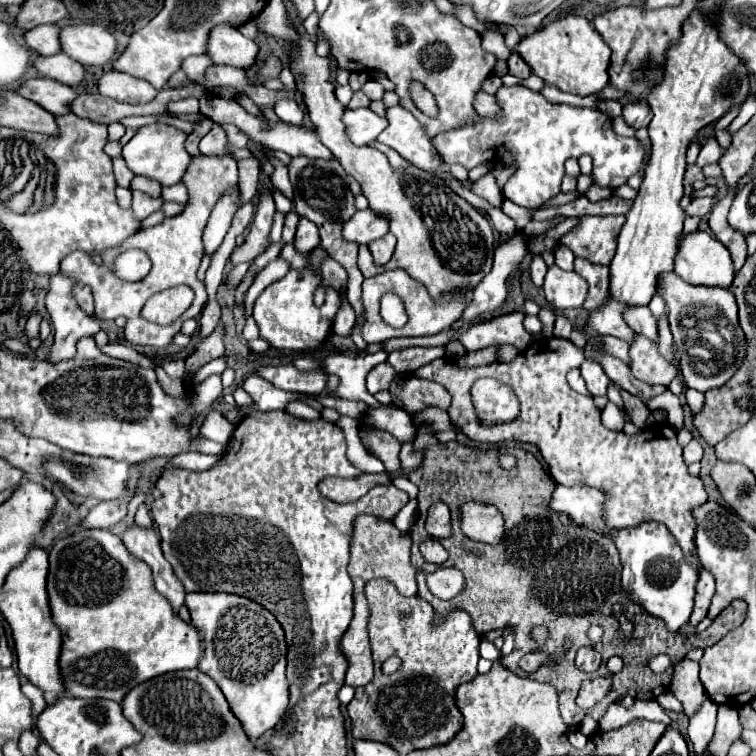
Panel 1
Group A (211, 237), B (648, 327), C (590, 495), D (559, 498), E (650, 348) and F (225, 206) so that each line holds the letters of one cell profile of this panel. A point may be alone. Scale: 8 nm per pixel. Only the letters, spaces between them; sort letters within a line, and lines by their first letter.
A F
B
C D
E

